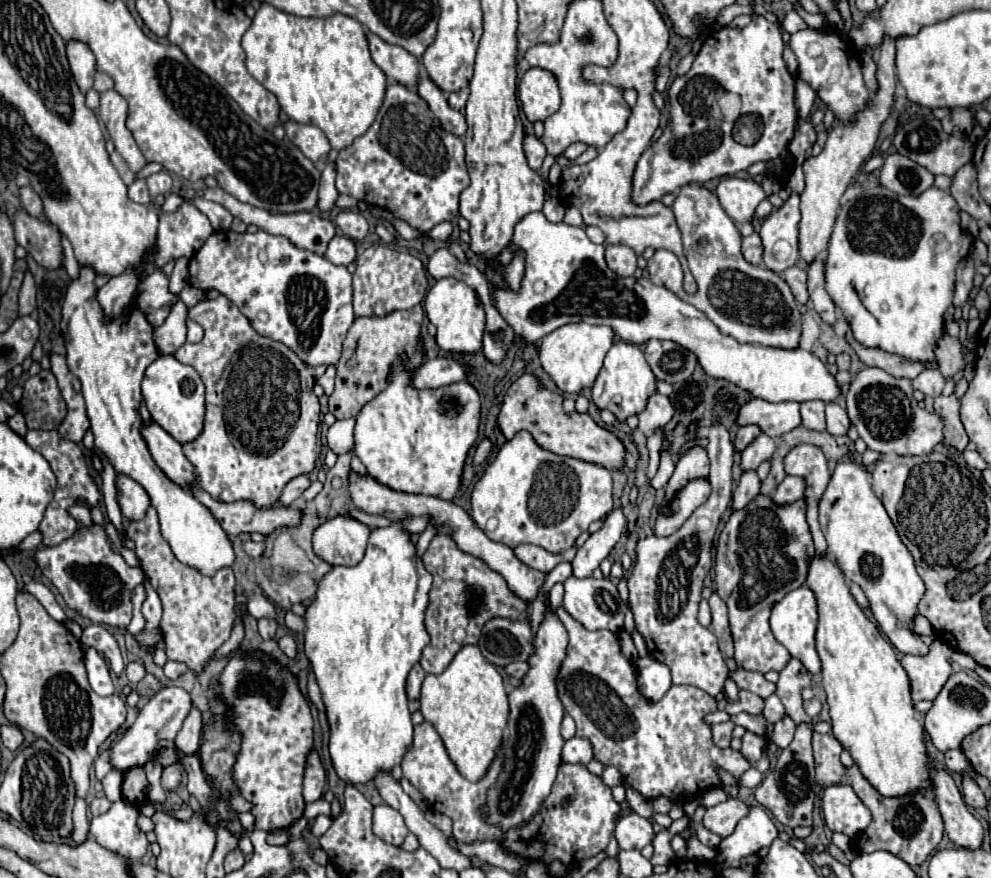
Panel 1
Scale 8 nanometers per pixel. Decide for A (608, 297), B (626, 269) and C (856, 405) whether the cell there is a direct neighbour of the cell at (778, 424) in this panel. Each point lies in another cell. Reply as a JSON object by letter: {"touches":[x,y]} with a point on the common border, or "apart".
{"A":{"touches":[777,402]},"B":"apart","C":"apart"}

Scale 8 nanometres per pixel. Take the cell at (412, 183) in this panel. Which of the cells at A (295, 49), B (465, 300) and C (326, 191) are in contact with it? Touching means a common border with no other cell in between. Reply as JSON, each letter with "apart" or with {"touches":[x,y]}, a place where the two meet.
{"A":{"touches":[371,123]},"B":"apart","C":{"touches":[335,179]}}

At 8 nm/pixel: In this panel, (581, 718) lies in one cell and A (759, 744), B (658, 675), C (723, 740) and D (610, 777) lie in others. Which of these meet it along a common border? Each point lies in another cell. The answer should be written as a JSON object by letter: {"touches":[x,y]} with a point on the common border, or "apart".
{"A":{"touches":[745,757]},"B":{"touches":[641,692]},"C":{"touches":[715,743]},"D":{"touches":[617,770]}}

